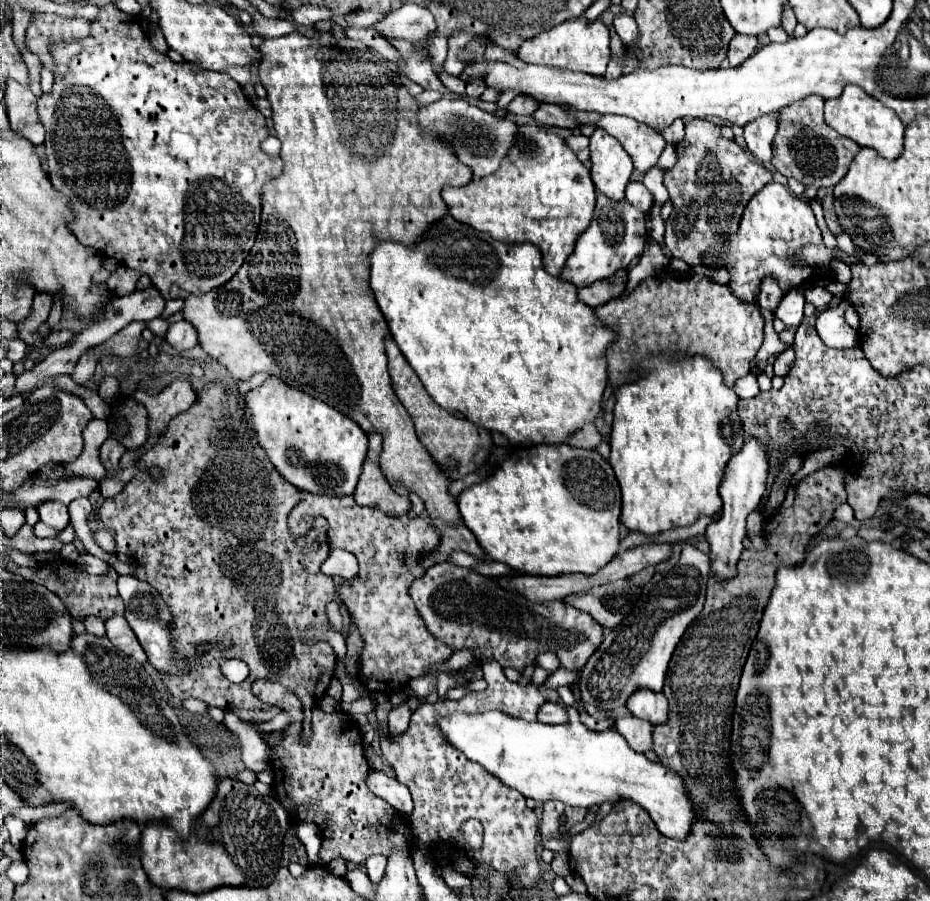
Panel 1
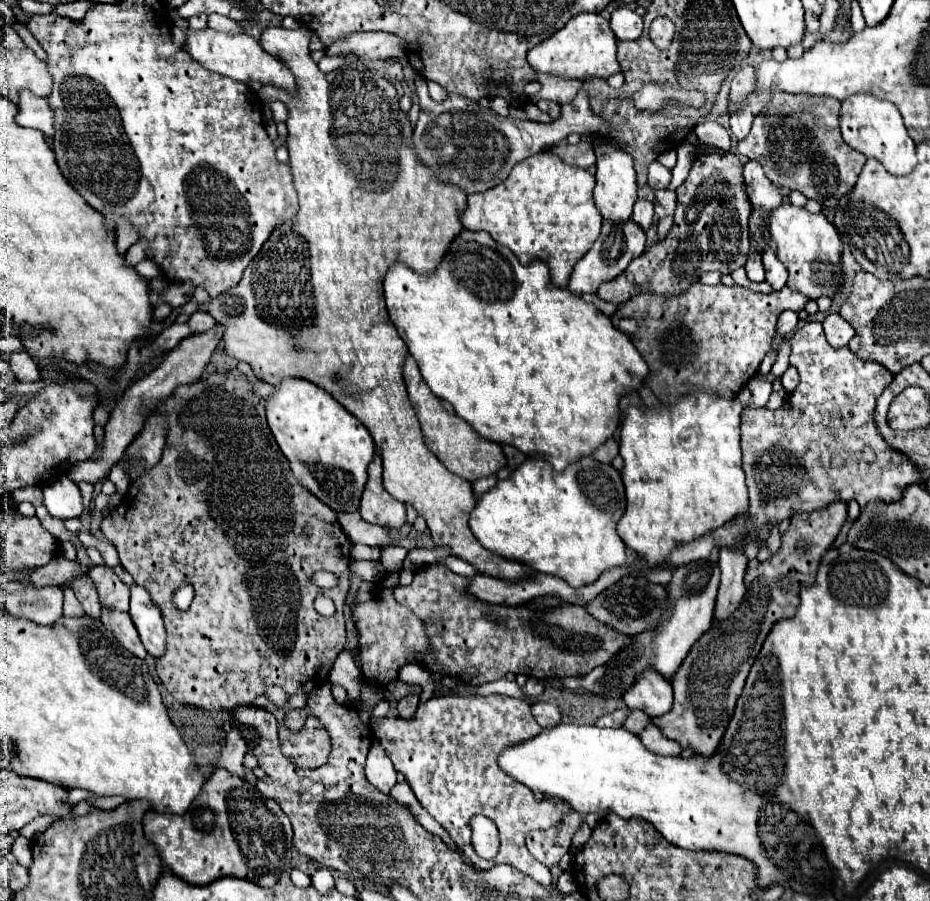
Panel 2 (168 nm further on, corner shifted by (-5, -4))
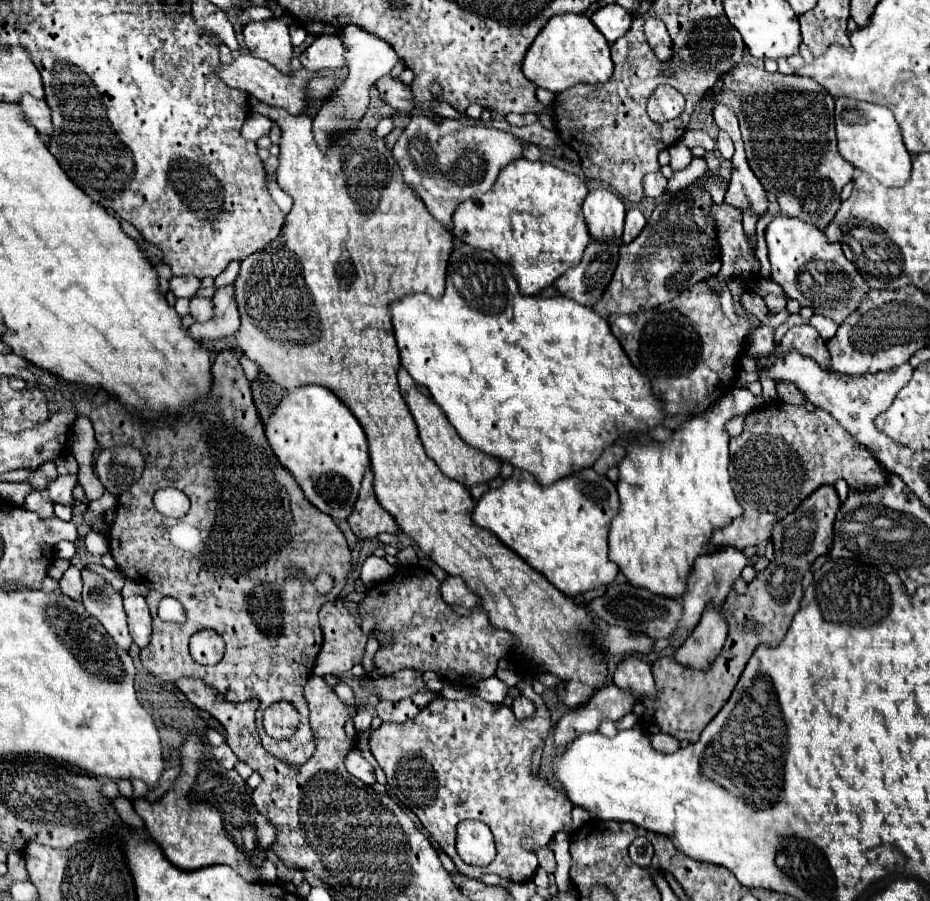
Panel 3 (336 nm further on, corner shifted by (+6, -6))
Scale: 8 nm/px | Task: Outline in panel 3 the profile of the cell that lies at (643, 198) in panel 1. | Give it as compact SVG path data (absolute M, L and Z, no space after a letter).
M629 208L627 210L627 218L625 218L625 232L623 232L623 244L629 244L633 242L639 232L643 230L645 226L645 216L641 214L641 210L637 208Z

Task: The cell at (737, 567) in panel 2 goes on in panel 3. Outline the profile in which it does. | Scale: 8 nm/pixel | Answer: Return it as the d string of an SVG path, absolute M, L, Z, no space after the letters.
M707 608L701 616L701 622L687 636L687 640L675 650L675 660L687 668L705 670L713 664L715 656L721 652L727 638L727 622L721 616L719 608Z

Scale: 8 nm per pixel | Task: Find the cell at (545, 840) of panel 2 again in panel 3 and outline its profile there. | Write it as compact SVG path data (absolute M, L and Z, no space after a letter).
M549 846L537 848L537 858L539 858L539 866L541 866L541 868L545 868L549 874L555 872L557 862L555 862L555 856L553 856L553 852L551 852Z

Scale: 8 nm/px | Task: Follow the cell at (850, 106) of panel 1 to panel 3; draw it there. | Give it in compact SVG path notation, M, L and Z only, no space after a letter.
M851 98L835 100L835 128L841 156L855 168L867 172L887 188L897 188L911 178L911 154L907 152L901 128L893 112L885 106L859 102Z

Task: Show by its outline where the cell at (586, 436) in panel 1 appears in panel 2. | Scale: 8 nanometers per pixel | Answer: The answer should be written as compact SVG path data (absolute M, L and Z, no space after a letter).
M608 438L602 446L598 446L596 450L594 450L594 458L598 460L598 462L612 462L612 458L618 454L618 442L616 440L612 440L612 438Z

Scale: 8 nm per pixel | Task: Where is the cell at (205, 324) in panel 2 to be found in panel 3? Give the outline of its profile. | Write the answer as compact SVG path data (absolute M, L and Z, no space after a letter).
M195 296L191 298L191 316L197 318L199 322L207 322L213 318L213 300Z

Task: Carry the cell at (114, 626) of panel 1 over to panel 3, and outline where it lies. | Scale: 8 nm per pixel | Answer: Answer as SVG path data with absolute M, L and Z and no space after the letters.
M83 568L83 604L91 616L95 616L111 638L123 648L129 650L133 644L131 634L127 630L127 618L123 610L121 594L99 574Z

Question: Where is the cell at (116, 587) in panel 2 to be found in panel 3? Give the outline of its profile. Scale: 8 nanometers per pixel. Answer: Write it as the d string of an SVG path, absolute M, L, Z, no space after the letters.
M91 564L91 566L87 566L87 568L91 568L93 572L103 574L103 576L109 580L109 584L113 584L113 588L117 588L117 590L121 590L123 584L125 584L125 576L123 576L121 570L109 570L109 568L97 566L97 564Z

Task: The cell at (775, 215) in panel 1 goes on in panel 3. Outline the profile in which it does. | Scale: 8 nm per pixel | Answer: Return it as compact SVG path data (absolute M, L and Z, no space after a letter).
M777 216L767 226L765 238L773 268L773 282L785 290L787 298L797 300L801 306L813 308L815 314L827 316L841 326L845 318L859 308L863 296L867 296L869 284L863 280L855 264L849 262L841 246L831 244L819 228L789 216Z

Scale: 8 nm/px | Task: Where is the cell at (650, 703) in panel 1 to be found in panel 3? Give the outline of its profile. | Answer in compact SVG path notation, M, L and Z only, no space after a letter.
M629 656L623 662L619 662L613 674L613 682L619 688L633 690L639 698L651 696L651 692L655 692L655 680L653 680L651 668L647 662L639 660L637 656Z

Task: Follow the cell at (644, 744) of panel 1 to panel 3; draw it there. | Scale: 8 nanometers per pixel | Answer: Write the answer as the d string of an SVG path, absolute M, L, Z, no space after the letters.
M653 734L651 744L657 752L663 752L663 754L671 754L671 752L679 750L679 740L675 740L669 734Z

